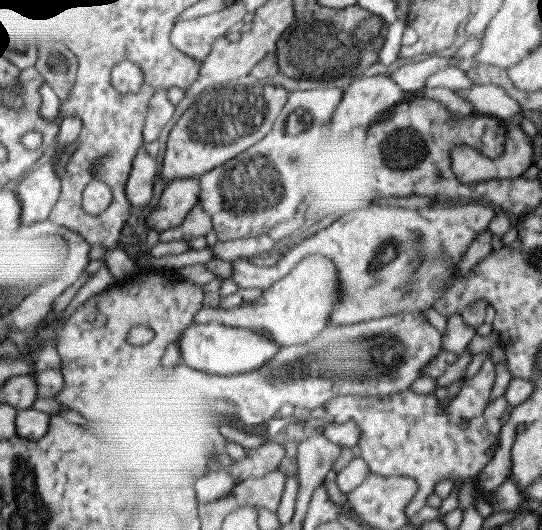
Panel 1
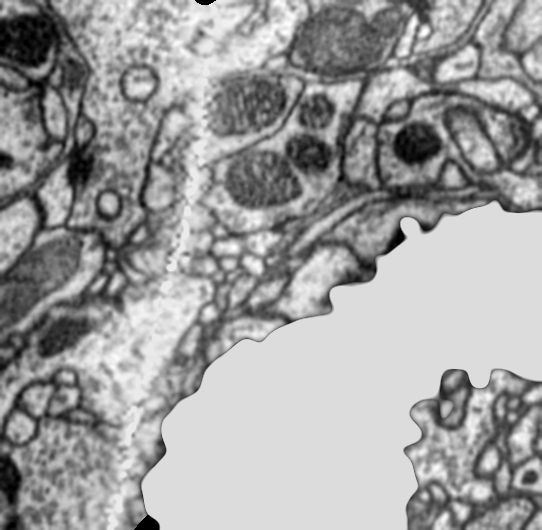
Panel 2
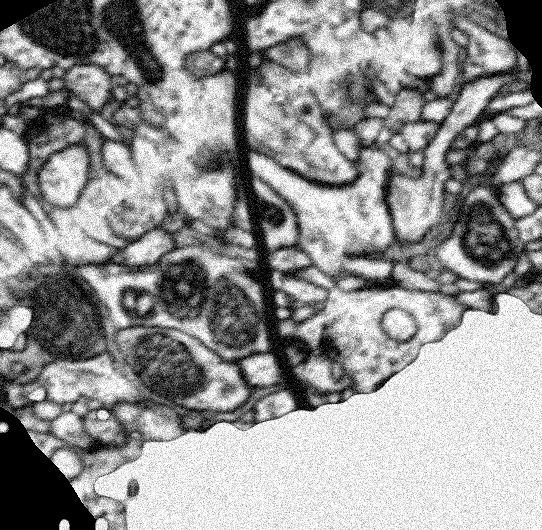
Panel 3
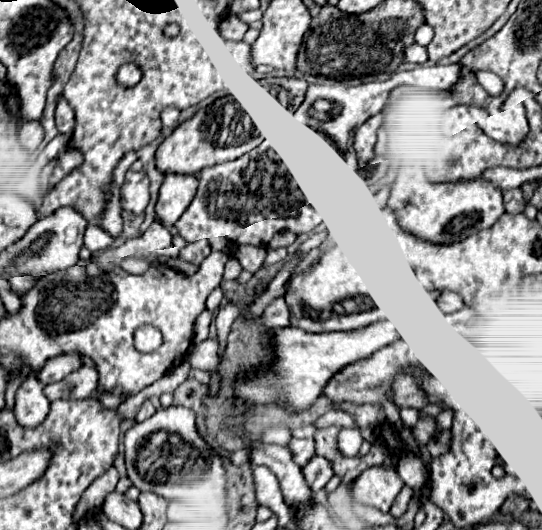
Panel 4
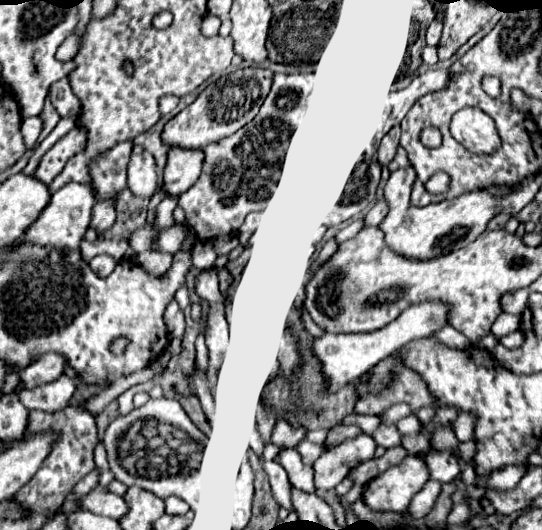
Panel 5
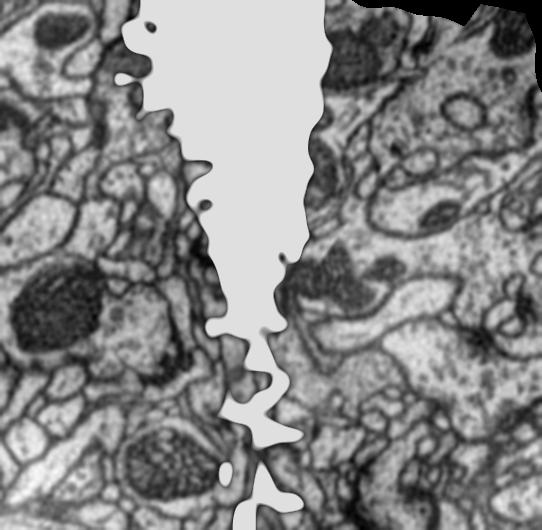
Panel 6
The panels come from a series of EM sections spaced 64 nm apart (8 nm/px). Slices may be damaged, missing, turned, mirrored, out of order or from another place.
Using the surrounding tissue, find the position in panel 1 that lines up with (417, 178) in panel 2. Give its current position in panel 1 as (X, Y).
(404, 184)

